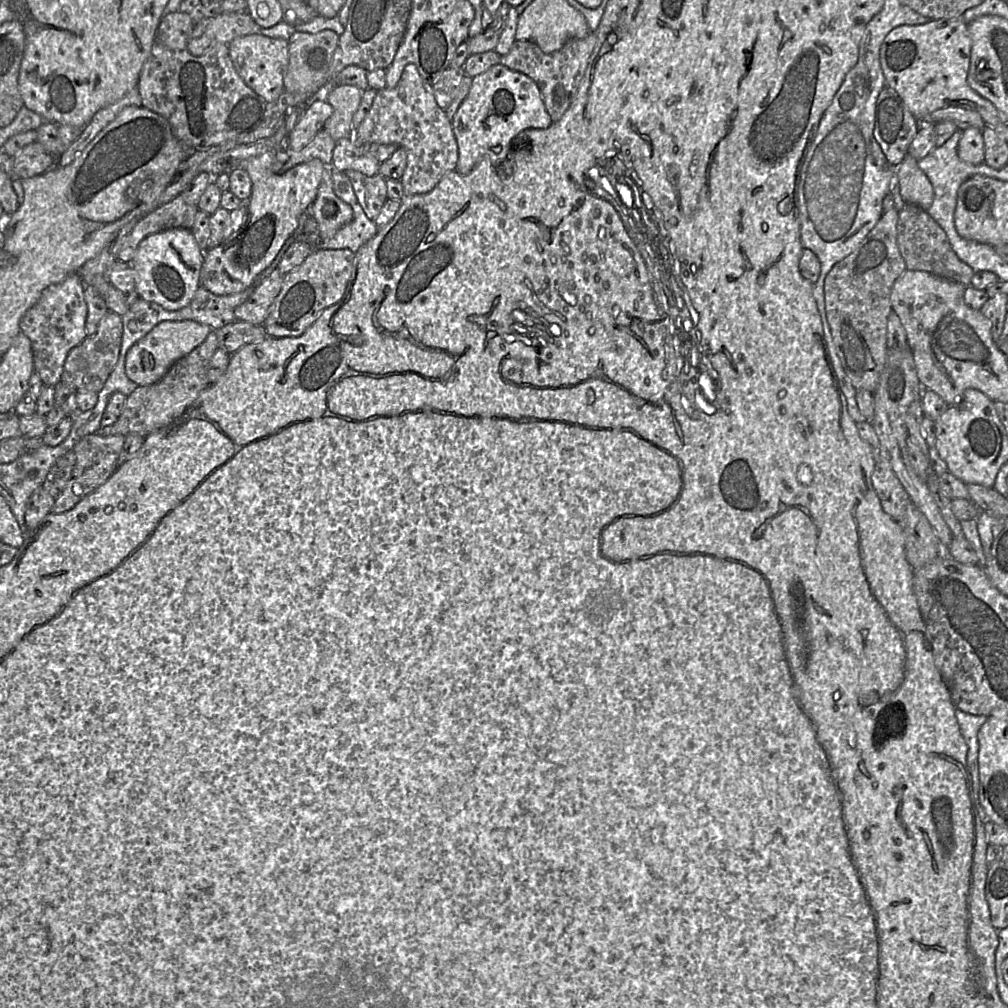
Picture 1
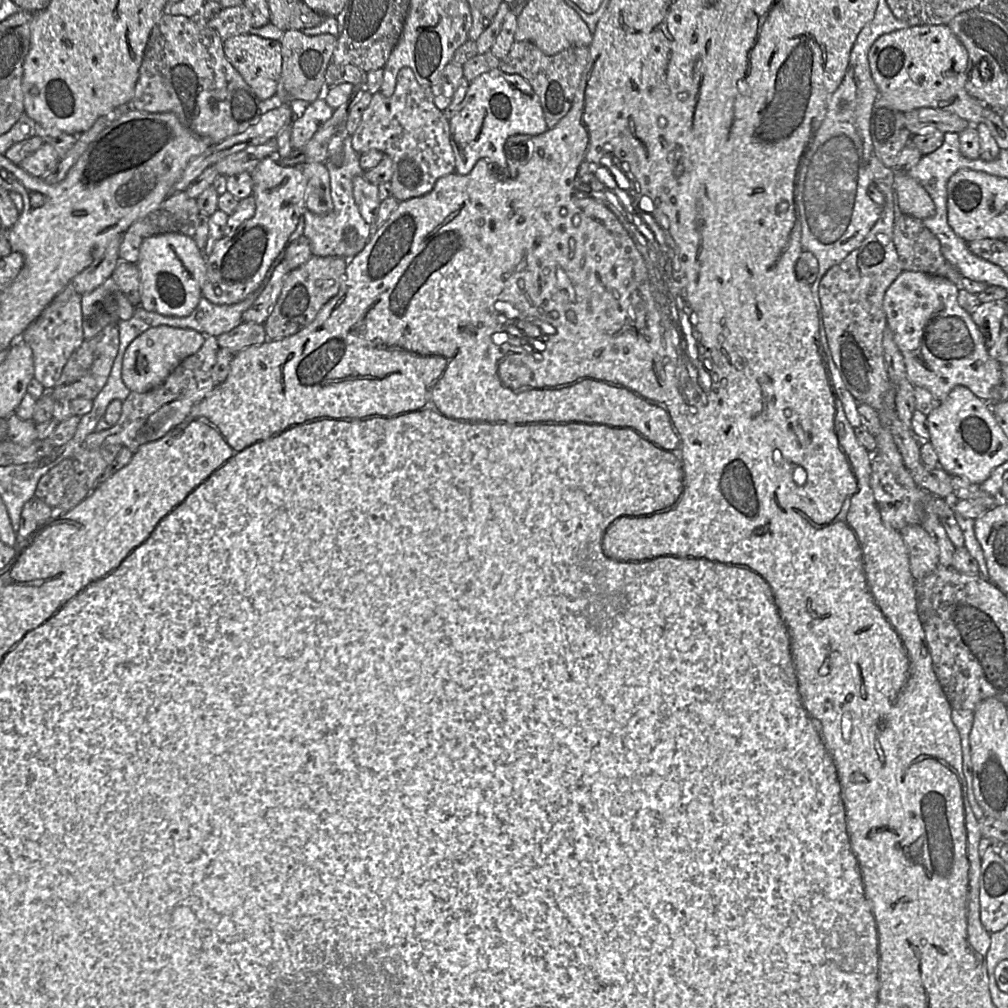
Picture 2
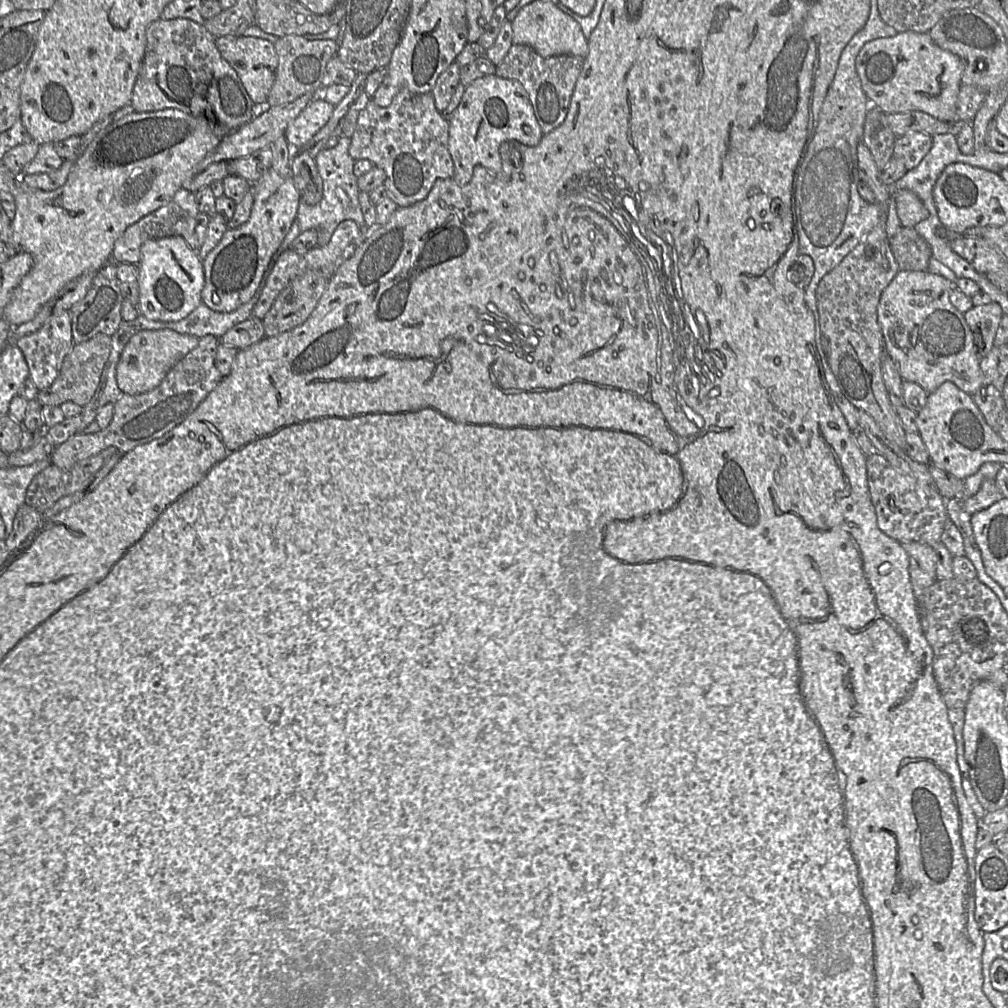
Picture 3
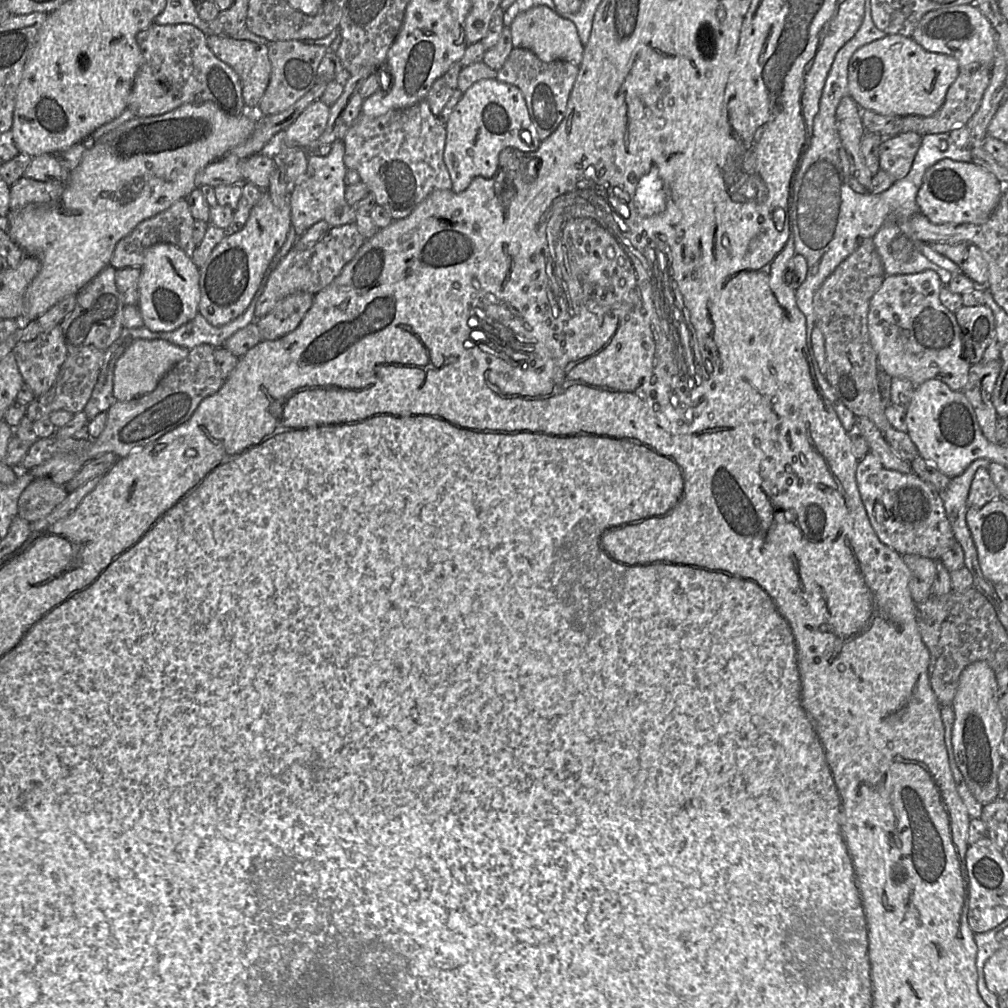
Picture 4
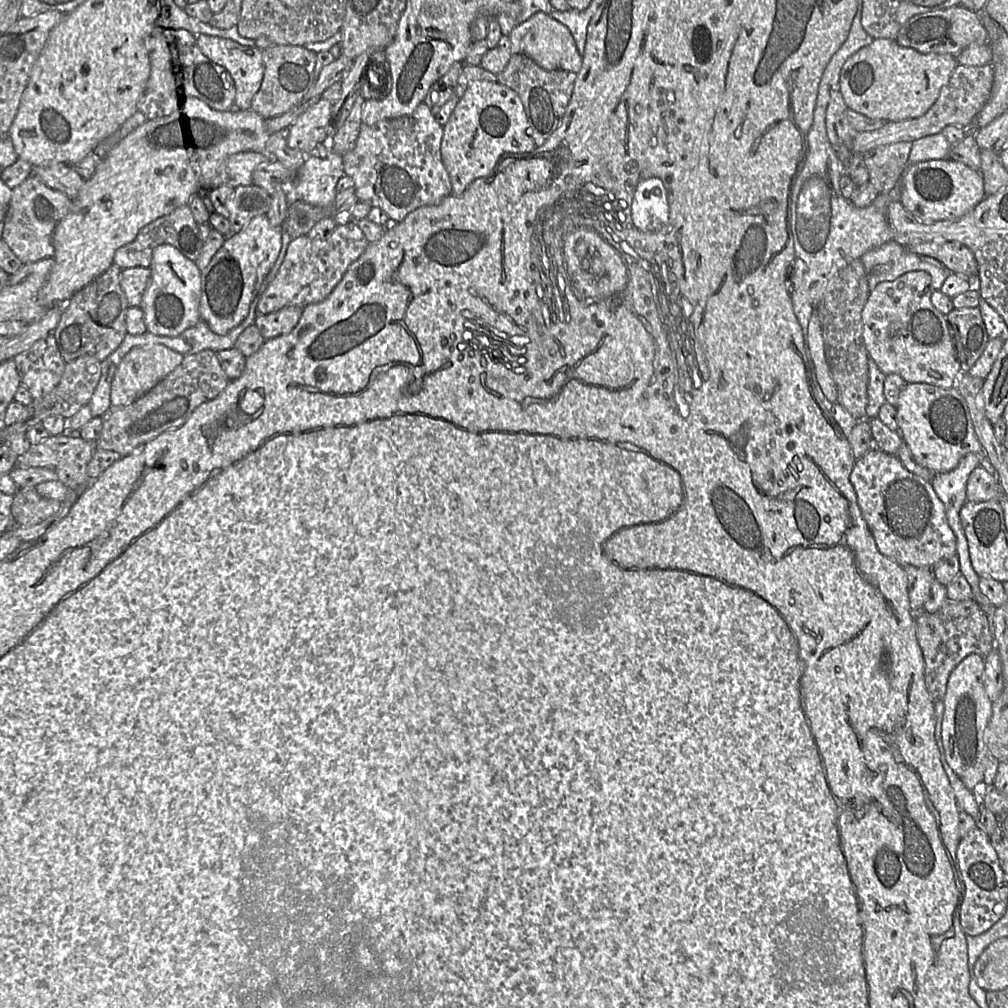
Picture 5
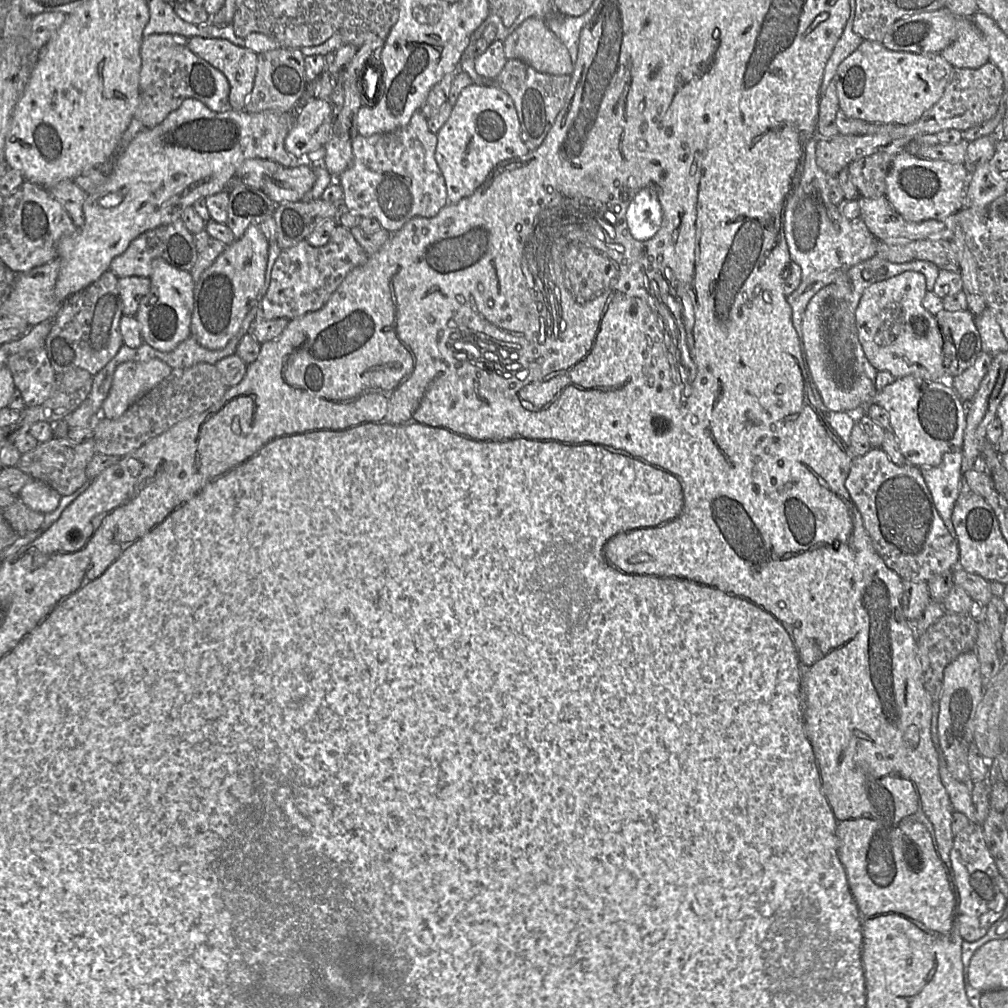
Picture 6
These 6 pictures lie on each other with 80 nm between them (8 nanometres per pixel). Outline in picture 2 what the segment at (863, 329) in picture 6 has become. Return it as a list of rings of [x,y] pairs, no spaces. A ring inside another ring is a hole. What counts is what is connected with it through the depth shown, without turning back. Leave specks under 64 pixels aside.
[[[903,271],[886,290],[883,309],[887,327],[899,348],[910,383],[928,390],[938,401],[943,401],[957,385],[968,388],[975,396],[992,402],[993,390],[1002,383],[1001,367],[985,346],[984,337],[971,318],[957,302],[960,287],[950,280],[923,272]]]

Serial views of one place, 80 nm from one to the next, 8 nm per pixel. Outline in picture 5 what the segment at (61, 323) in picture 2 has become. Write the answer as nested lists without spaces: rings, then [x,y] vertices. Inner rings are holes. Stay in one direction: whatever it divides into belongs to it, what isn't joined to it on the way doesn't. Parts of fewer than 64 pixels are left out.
[[[52,333],[34,342],[28,349],[13,358],[21,384],[27,388],[32,399],[40,399],[58,384],[65,368],[55,337]]]

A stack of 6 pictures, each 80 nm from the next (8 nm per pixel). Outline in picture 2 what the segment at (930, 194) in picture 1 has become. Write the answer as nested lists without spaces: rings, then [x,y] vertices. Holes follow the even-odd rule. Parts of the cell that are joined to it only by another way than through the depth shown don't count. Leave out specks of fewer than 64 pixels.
[[[895,173],[894,190],[903,214],[927,219],[935,213],[934,202],[926,189],[907,173]]]

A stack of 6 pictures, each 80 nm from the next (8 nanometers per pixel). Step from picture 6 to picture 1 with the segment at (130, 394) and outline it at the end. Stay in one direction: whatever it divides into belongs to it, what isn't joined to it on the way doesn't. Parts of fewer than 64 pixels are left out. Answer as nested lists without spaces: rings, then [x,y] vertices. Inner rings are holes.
[[[193,320],[158,323],[126,353],[127,377],[137,386],[147,386],[158,382],[179,359],[199,346],[211,331],[210,326]]]

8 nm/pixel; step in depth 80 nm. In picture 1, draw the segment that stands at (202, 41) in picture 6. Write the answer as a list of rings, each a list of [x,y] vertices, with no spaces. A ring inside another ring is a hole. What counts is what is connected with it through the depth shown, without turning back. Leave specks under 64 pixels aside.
[[[249,34],[234,38],[228,48],[234,67],[244,83],[267,103],[276,102],[284,92],[284,77],[289,64],[288,41]]]

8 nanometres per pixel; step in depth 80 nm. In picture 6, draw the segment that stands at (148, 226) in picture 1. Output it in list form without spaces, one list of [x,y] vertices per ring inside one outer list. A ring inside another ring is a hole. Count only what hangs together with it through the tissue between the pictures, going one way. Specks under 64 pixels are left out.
[[[182,219],[148,230],[136,237],[128,248],[115,257],[110,269],[118,277],[144,276],[150,277],[153,272],[153,260],[163,258],[170,265],[190,272],[198,258],[198,251],[194,243],[194,235],[186,228]]]

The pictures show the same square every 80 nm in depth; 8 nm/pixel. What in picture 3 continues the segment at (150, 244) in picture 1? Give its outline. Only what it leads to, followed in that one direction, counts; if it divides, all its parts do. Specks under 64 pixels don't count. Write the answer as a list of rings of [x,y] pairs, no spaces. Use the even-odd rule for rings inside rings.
[[[181,236],[145,241],[138,263],[138,310],[149,320],[176,322],[187,317],[202,301],[203,261]]]

